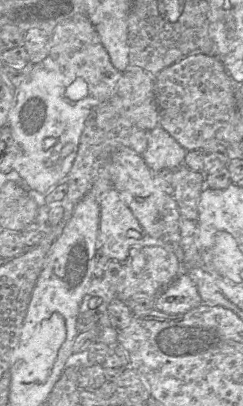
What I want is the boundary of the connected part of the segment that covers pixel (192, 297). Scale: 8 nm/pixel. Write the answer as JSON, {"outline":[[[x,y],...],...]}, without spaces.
{"outline":[[[182,271],[155,300],[155,308],[167,314],[183,314],[202,304],[193,279]]]}

